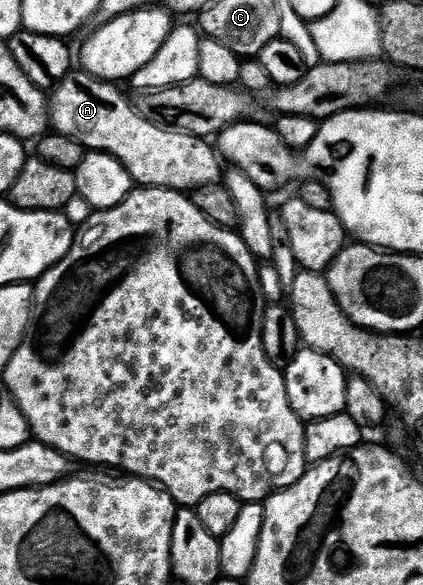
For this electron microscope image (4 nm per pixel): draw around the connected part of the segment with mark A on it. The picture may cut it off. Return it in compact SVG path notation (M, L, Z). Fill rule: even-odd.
M82 68L68 74L54 87L55 95L52 93L49 98L49 122L54 133L75 138L82 142L88 151L113 154L122 159L144 187L164 186L166 190L195 192L222 179L219 177L223 174L223 162L219 159L218 152L207 143L210 141L206 137L191 134L178 126L164 124L154 117L146 118L119 86L122 85L118 81L99 78Z

